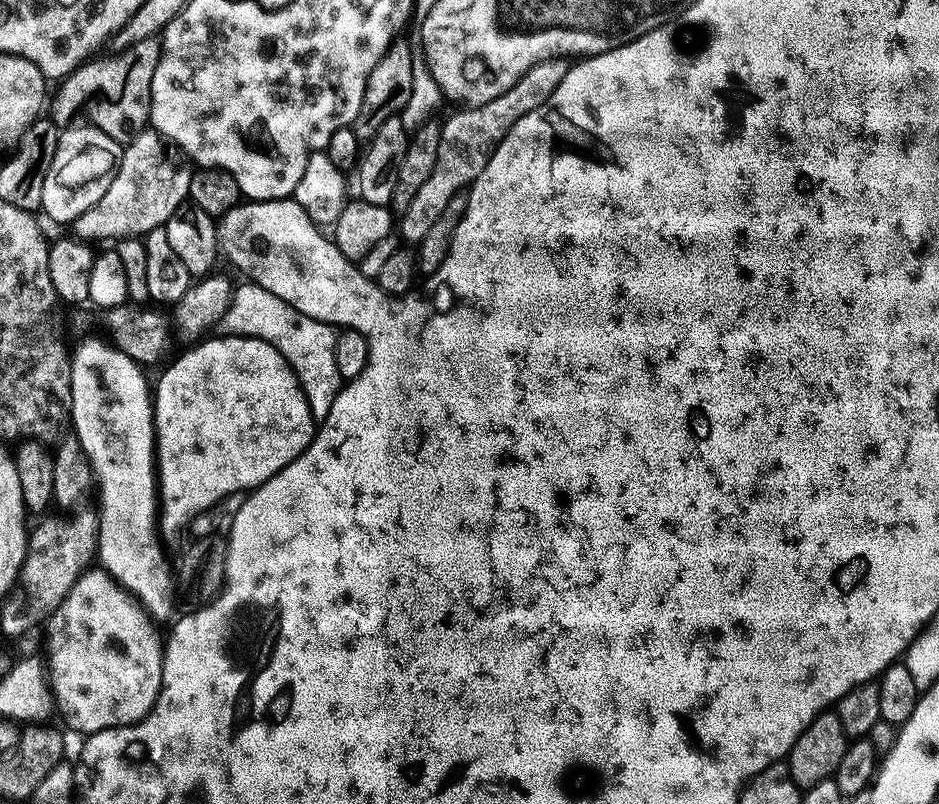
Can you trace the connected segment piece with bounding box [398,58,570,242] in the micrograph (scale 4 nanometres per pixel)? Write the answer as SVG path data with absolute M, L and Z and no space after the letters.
M564 58L538 62L530 70L526 70L526 74L522 74L522 78L518 78L518 82L514 82L514 86L506 90L506 94L498 94L498 98L493 98L477 108L461 107L445 124L441 123L438 162L434 162L434 170L430 170L430 178L422 182L418 194L414 194L414 202L410 202L410 206L406 206L406 210L399 217L399 235L404 235L412 242L419 242L426 230L434 226L438 214L446 210L446 202L450 202L450 198L454 198L457 192L471 186L478 174L482 174L488 157L494 154L502 138L506 138L514 122L530 114L530 110L542 106L542 102L546 102L546 98L550 98L550 94L558 90L558 82L566 78L569 67L569 61Z

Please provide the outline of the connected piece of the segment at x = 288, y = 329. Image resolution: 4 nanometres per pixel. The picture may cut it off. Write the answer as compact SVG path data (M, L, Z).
M251 282L243 283L235 285L232 300L217 322L215 331L221 336L253 336L277 348L294 370L312 416L317 422L324 420L342 387L338 362L334 362L337 329L319 315L300 311L286 303L283 296L270 294L270 290Z

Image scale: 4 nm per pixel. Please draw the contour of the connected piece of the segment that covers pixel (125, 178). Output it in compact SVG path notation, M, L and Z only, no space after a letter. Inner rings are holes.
M143 130L124 148L124 157L117 163L114 182L110 190L98 198L90 210L74 221L75 235L85 242L121 238L140 238L168 223L180 204L188 200L188 187L192 172L180 172L182 153L155 130Z

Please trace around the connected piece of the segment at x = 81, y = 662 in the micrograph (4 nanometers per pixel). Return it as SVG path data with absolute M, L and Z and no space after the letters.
M92 571L80 575L64 600L64 629L52 636L52 653L46 669L55 707L74 731L85 734L139 722L154 706L164 669L162 636L152 625L153 617L107 572Z

